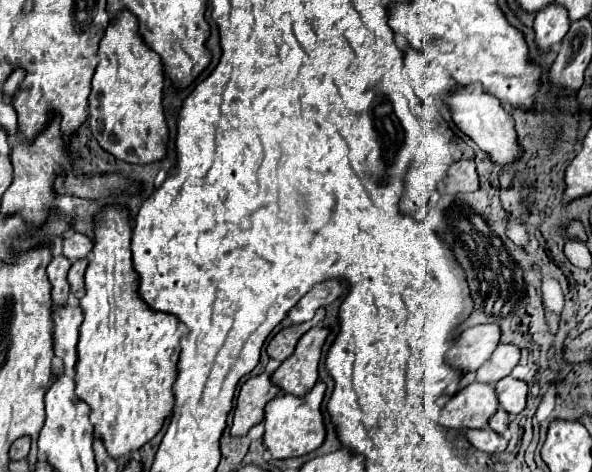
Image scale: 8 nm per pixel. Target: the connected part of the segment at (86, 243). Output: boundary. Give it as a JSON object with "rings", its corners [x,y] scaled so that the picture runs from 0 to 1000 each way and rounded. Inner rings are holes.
{"rings":[[[123,492],[106,508],[106,542],[117,551],[147,547],[154,525],[157,525],[157,508],[147,504],[144,496],[133,496],[133,492]]]}

